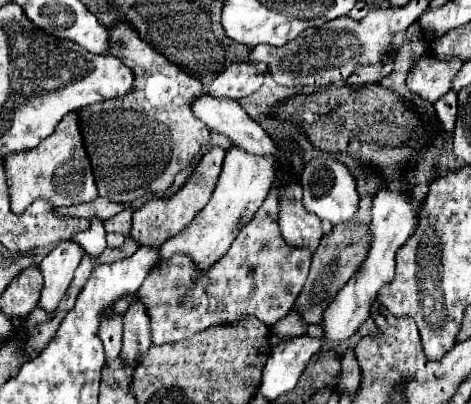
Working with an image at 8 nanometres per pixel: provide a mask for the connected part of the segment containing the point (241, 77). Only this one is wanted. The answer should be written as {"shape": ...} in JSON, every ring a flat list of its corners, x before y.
{"shape":[[231,63,213,79,213,83,209,85,209,93,215,97,241,99,255,93,263,85,263,79,265,73,259,71,255,63]]}

